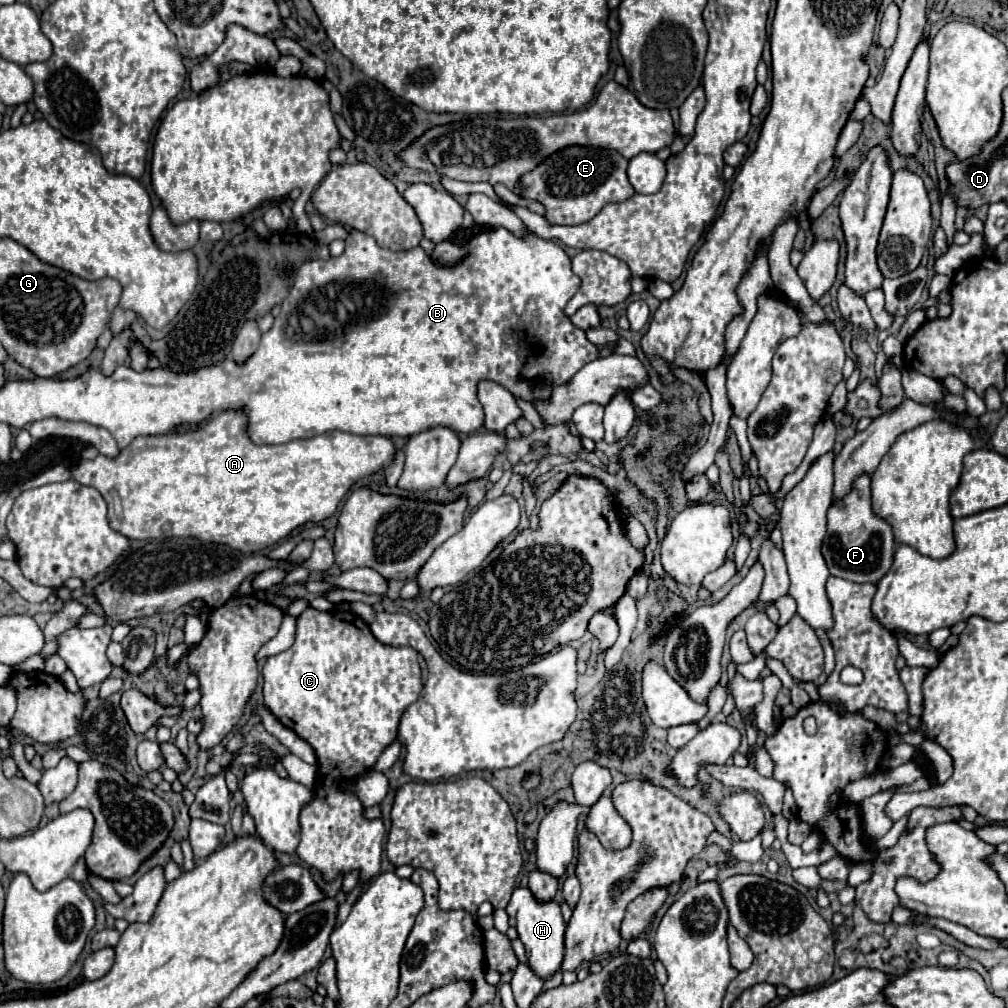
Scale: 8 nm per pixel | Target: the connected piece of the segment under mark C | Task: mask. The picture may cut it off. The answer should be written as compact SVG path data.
M304 609L300 619L300 633L290 649L266 659L264 703L266 709L298 737L308 741L318 755L318 775L312 791L312 801L300 811L300 845L298 857L318 869L324 881L334 881L338 875L358 871L360 883L370 883L380 873L382 839L386 827L382 819L366 819L364 805L354 791L344 789L352 779L364 775L380 757L380 753L396 739L398 723L408 705L412 705L422 691L422 671L418 665L418 651L412 647L386 647L372 633L358 615Z

